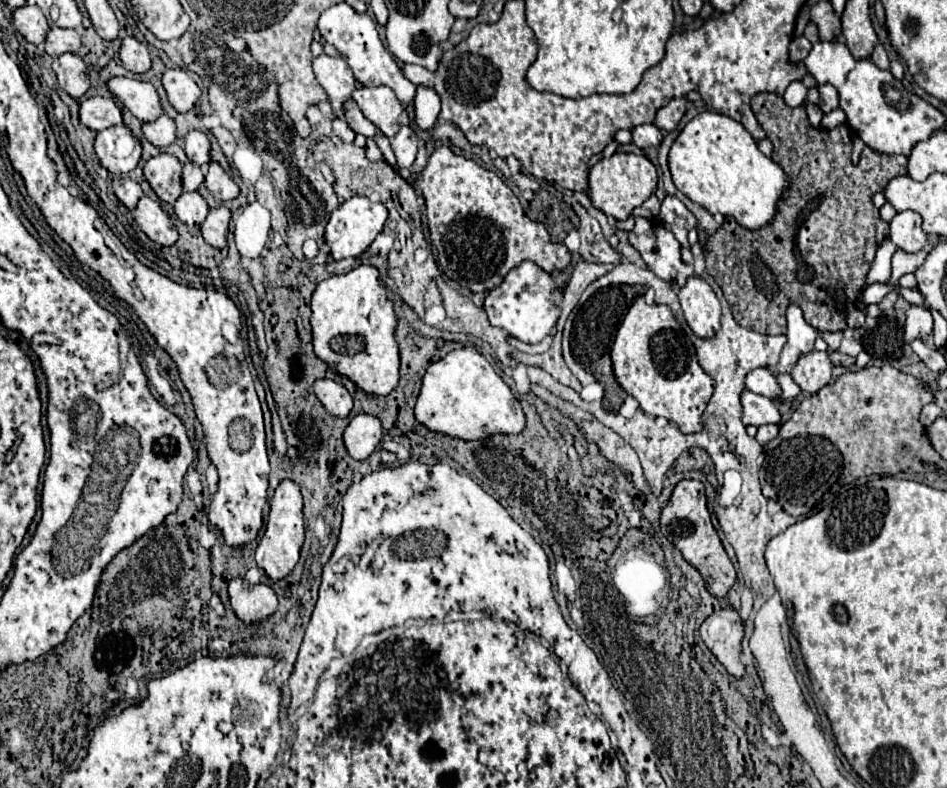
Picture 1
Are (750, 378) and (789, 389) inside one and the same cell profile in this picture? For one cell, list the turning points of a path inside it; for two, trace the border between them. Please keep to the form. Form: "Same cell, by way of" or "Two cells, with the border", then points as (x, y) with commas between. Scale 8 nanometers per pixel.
Two cells, with the border (775, 372), (775, 377), (777, 378), (777, 383), (779, 384), (780, 389), (779, 401)

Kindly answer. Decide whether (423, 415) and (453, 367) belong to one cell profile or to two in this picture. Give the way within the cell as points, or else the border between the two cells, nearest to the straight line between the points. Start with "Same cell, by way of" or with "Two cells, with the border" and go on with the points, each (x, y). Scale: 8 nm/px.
Same cell, by way of (437, 391)

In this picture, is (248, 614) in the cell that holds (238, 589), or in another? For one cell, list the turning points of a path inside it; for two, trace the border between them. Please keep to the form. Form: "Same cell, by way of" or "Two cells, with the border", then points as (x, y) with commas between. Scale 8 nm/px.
Same cell, by way of (240, 601)

